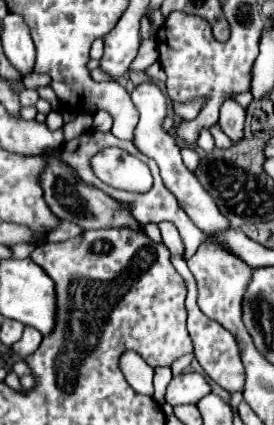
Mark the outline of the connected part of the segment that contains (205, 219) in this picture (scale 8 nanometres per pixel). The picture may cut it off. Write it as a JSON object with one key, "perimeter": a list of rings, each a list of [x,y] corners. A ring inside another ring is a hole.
{"perimeter":[[[144,81],[138,87],[134,87],[132,91],[132,103],[140,113],[140,121],[136,127],[136,139],[134,145],[148,157],[152,157],[158,167],[160,167],[160,177],[166,185],[166,189],[178,199],[180,207],[186,211],[186,215],[204,231],[204,233],[214,233],[214,231],[222,231],[228,229],[228,219],[218,211],[216,203],[212,201],[212,197],[204,191],[204,187],[198,183],[198,179],[186,169],[186,165],[182,163],[180,157],[180,149],[178,149],[178,141],[162,129],[162,123],[166,119],[166,105],[168,99],[166,95],[160,91],[160,87],[152,81]]]}

